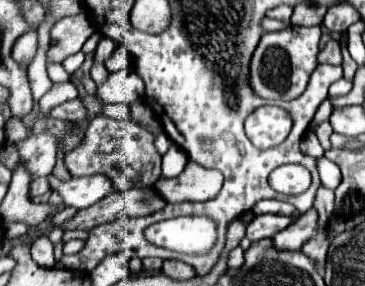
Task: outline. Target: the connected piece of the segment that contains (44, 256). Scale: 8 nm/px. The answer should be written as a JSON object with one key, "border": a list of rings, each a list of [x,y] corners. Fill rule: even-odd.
{"border":[[[38,237],[32,243],[32,259],[42,265],[42,267],[52,267],[54,265],[54,255],[52,255],[52,243],[48,237]]]}

